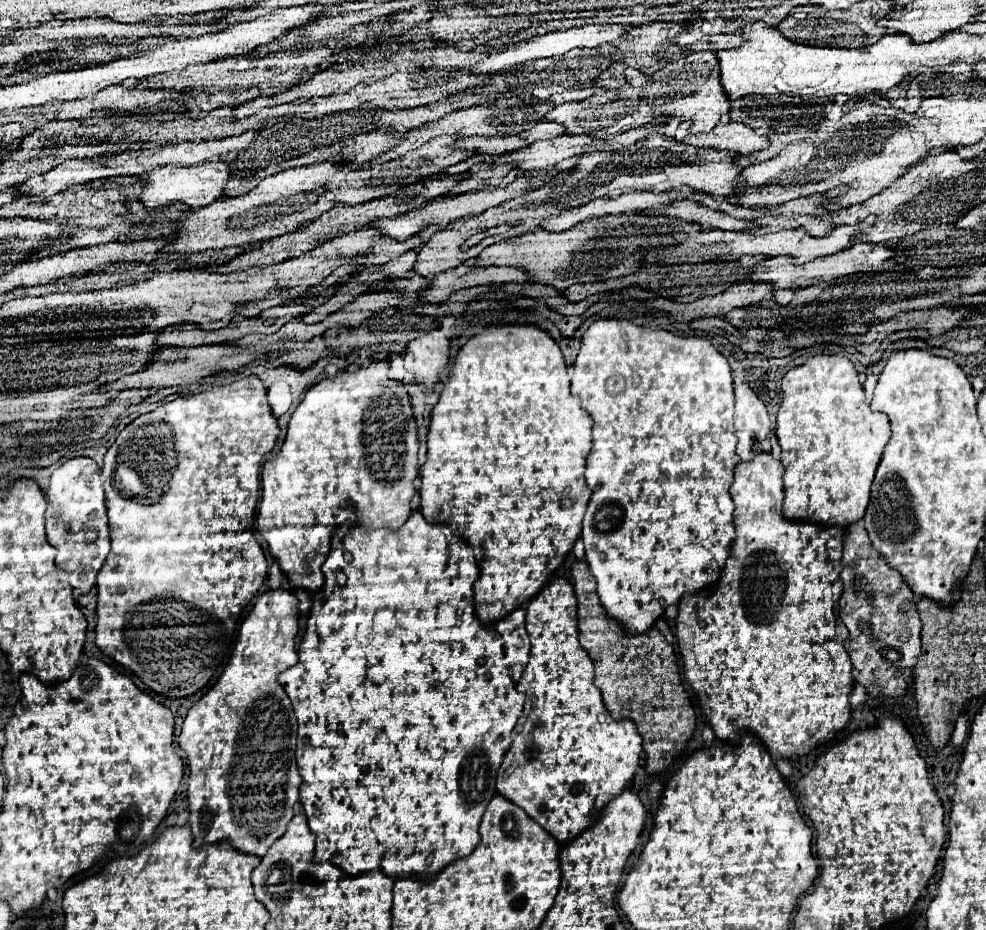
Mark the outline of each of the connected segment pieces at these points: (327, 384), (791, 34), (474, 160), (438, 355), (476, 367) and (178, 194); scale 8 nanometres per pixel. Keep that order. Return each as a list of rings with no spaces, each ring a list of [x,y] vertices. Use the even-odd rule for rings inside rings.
[[[373,357],[367,367],[357,367],[355,373],[339,371],[311,385],[303,401],[291,413],[287,437],[281,449],[263,463],[261,473],[261,503],[257,529],[263,533],[273,557],[289,577],[293,589],[319,591],[325,583],[321,565],[327,559],[333,529],[339,525],[369,525],[373,529],[389,525],[401,527],[411,513],[411,497],[415,493],[417,469],[417,421],[409,393],[401,381],[387,377],[389,359]]]
[[[787,15],[779,25],[779,31],[785,37],[803,43],[803,45],[821,45],[821,47],[867,47],[877,43],[887,29],[881,27],[875,19],[861,21],[841,21],[841,19],[797,19],[795,15]]]
[[[477,155],[477,157],[471,157],[471,159],[465,159],[463,163],[457,163],[457,165],[449,167],[449,169],[445,169],[445,171],[439,171],[439,175],[455,175],[455,173],[471,171],[471,167],[473,167],[473,165],[477,165],[479,161],[483,161],[483,159],[479,159],[479,155]]]
[[[439,327],[421,331],[413,341],[407,343],[403,359],[405,369],[415,373],[419,383],[433,387],[443,379],[443,369],[449,363],[449,339],[441,333]]]
[[[493,323],[485,325],[481,333],[469,337],[465,345],[457,351],[457,357],[451,365],[451,373],[443,383],[443,391],[439,393],[439,401],[431,411],[431,423],[427,433],[427,461],[421,469],[421,513],[431,523],[449,523],[461,531],[465,541],[473,545],[475,559],[481,569],[479,579],[475,581],[475,613],[483,623],[495,623],[513,607],[525,607],[537,591],[551,579],[553,571],[563,563],[565,555],[573,549],[575,539],[581,533],[581,521],[591,499],[591,489],[585,483],[585,457],[589,455],[591,447],[591,419],[585,409],[581,409],[581,399],[569,391],[569,375],[563,353],[557,341],[539,325],[533,323]],[[555,557],[555,567],[549,563]]]
[[[207,161],[201,165],[189,165],[189,167],[173,167],[173,165],[161,165],[149,171],[147,175],[147,189],[141,195],[141,203],[147,209],[155,209],[155,207],[163,207],[171,201],[181,201],[193,209],[197,207],[205,207],[209,203],[213,203],[215,199],[223,197],[223,189],[231,179],[231,171],[229,171],[229,163],[225,161]]]

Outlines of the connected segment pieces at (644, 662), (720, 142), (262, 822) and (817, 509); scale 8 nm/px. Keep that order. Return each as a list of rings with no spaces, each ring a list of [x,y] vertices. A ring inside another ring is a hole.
[[[575,561],[571,573],[579,599],[579,641],[595,663],[595,685],[603,693],[603,703],[613,719],[631,717],[637,723],[647,753],[647,771],[651,775],[663,773],[673,759],[683,753],[697,721],[689,695],[681,683],[675,637],[663,617],[659,617],[649,631],[629,635],[621,623],[605,613],[589,565],[585,561]]]
[[[681,121],[673,137],[677,141],[685,141],[695,147],[717,147],[725,151],[737,151],[741,155],[749,155],[769,147],[767,135],[757,135],[755,129],[743,121],[741,123],[731,121],[727,125],[719,123],[709,133],[691,133],[689,129],[691,129],[691,123]]]
[[[283,585],[279,589],[267,589],[255,597],[249,613],[239,627],[239,641],[235,651],[215,681],[215,685],[189,709],[179,735],[179,747],[189,759],[189,825],[195,837],[195,847],[217,843],[221,839],[233,841],[239,851],[249,851],[259,857],[273,845],[273,841],[285,831],[289,819],[297,811],[301,775],[295,763],[297,743],[297,719],[289,695],[277,681],[277,675],[295,665],[295,635],[299,619],[299,599],[295,591]]]
[[[845,355],[807,357],[803,365],[785,373],[781,389],[783,399],[777,411],[775,435],[781,445],[781,461],[785,467],[783,515],[795,521],[813,521],[841,527],[859,521],[869,503],[877,463],[881,461],[883,447],[891,435],[887,415],[871,411],[869,403],[865,401],[865,389],[859,383],[859,373]]]

